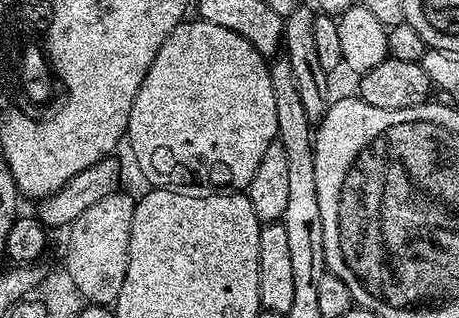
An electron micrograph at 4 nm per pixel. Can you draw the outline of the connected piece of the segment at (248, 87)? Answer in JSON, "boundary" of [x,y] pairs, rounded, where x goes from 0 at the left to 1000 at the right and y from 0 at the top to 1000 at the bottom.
{"boundary":[[[429,53],[388,75],[375,104],[366,104],[366,129],[349,142],[349,167],[340,167],[340,192],[322,217],[314,242],[314,267],[305,267],[305,292],[296,292],[296,318],[288,318],[288,355],[279,368],[279,406],[275,437],[283,450],[283,475],[301,509],[314,560],[327,572],[336,594],[366,594],[383,607],[401,607],[410,619],[453,619],[477,607],[527,607],[538,597],[558,557],[558,531],[566,531],[566,506],[584,456],[593,456],[606,431],[601,393],[601,292],[593,292],[593,242],[582,189],[553,151],[532,129],[505,91],[488,91],[488,79],[462,79],[453,66]]]}

